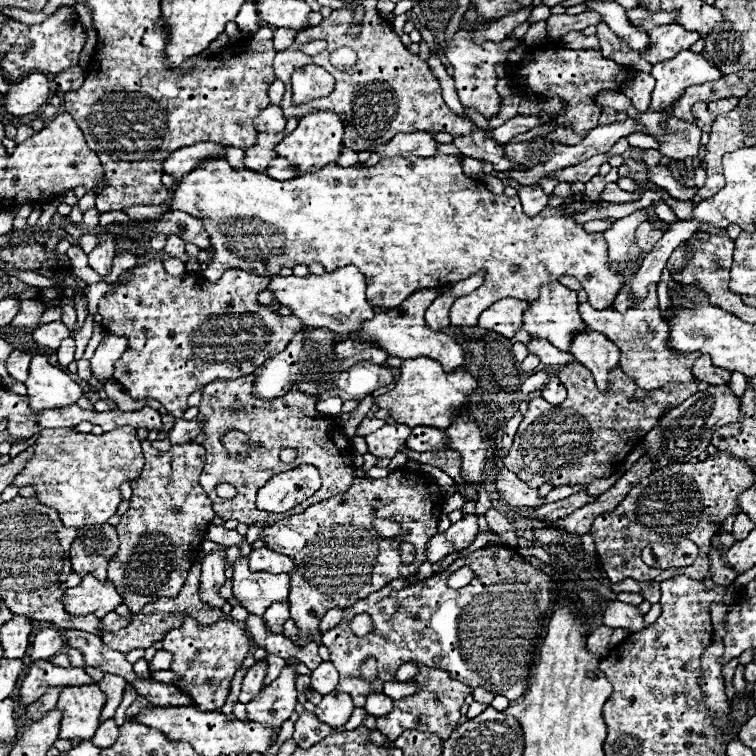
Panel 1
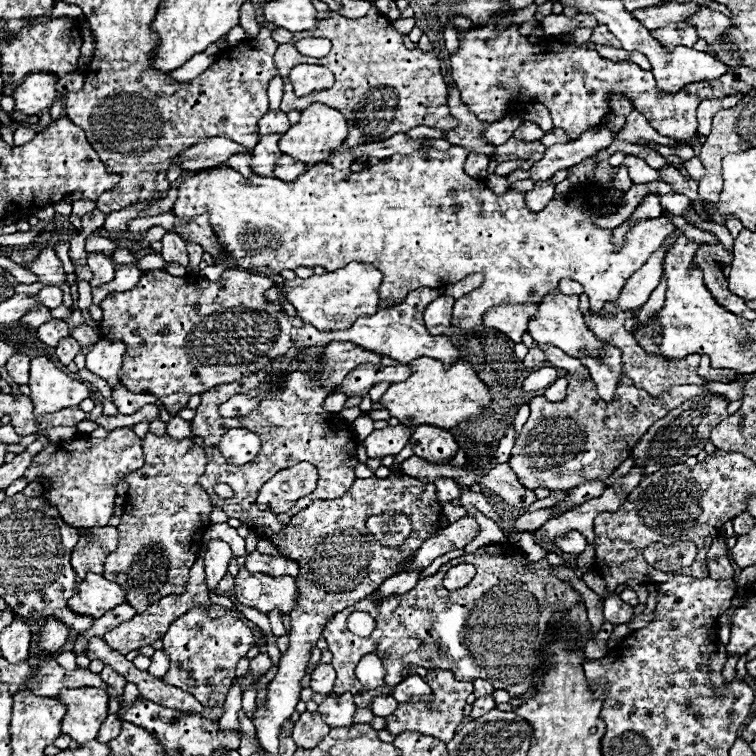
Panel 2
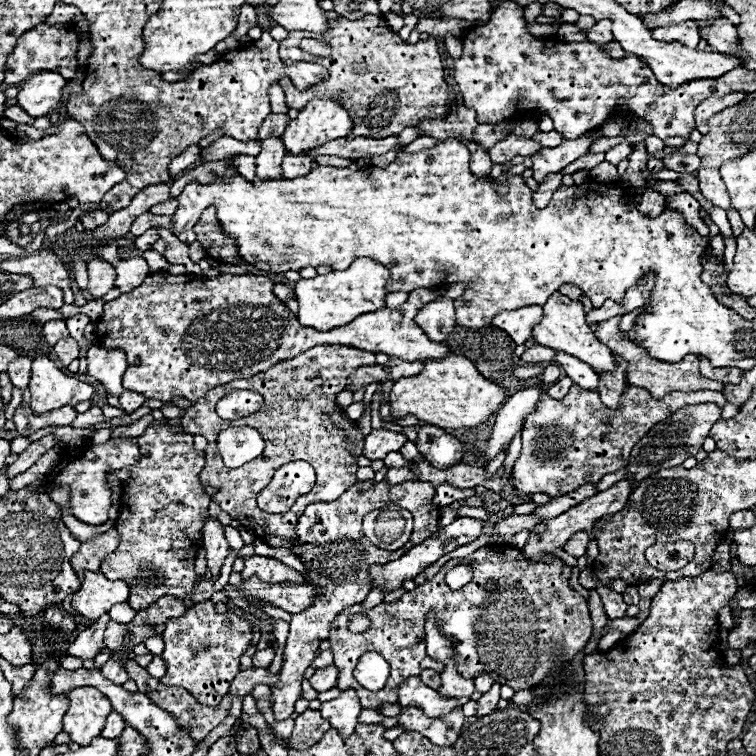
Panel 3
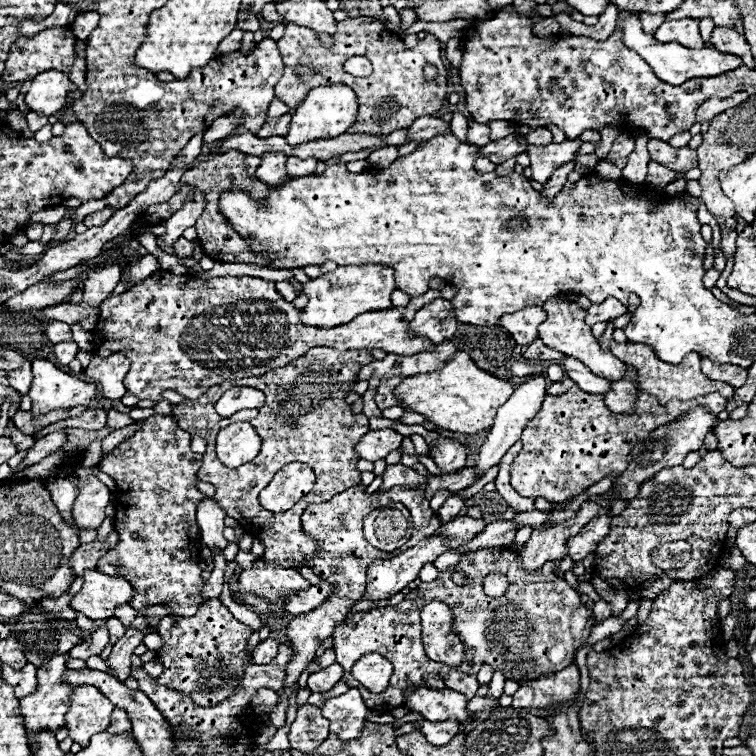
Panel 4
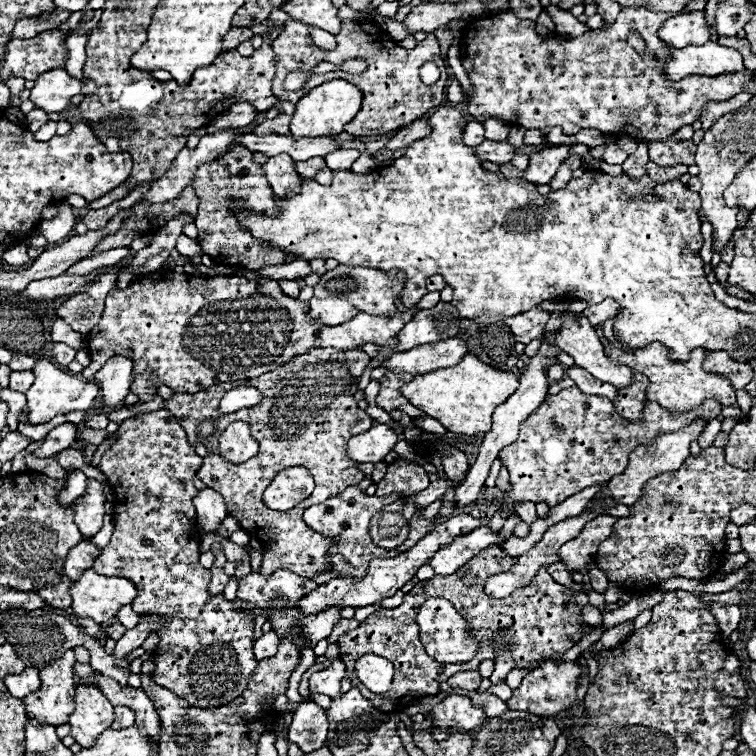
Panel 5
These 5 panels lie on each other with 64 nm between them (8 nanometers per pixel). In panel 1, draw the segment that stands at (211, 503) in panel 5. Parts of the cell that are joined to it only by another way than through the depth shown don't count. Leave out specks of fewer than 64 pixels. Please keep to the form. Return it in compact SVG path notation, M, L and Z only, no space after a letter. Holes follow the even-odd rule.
M226 546L214 548L214 552L206 554L202 558L202 578L200 578L200 596L204 602L212 604L214 608L224 606L224 598L218 596L220 586L224 584L226 576Z

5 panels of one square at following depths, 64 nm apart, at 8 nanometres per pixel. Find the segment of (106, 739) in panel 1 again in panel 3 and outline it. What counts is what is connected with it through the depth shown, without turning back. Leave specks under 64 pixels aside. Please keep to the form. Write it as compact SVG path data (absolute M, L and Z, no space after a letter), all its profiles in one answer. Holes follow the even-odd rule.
M110 712L110 716L108 716L108 720L106 720L106 728L104 728L104 732L102 732L102 736L108 736L108 738L118 738L122 732L124 732L124 728L126 728L126 722L124 722L124 718L118 714L118 712Z

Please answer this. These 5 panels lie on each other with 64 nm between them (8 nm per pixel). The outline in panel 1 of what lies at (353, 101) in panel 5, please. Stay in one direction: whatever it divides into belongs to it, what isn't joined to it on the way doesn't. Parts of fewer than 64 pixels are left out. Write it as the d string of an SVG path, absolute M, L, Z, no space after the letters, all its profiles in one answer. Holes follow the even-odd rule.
M316 110L312 114L306 114L304 118L300 118L296 130L292 134L284 136L284 140L276 146L276 152L278 152L278 156L292 160L292 164L296 164L298 176L300 176L300 174L314 172L316 168L324 168L324 164L336 162L336 158L342 152L342 136L344 136L344 126L336 112Z

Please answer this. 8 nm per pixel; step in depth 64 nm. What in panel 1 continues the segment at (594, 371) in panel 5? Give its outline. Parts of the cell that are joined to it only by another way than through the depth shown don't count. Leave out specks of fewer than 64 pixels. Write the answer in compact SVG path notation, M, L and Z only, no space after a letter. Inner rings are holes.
M560 282L556 284L546 284L538 296L538 300L530 302L528 312L524 314L524 330L532 336L532 338L542 338L548 340L550 344L554 344L558 350L562 352L570 352L572 340L578 332L584 332L586 324L578 314L578 296L576 292L568 290L566 286L562 286Z

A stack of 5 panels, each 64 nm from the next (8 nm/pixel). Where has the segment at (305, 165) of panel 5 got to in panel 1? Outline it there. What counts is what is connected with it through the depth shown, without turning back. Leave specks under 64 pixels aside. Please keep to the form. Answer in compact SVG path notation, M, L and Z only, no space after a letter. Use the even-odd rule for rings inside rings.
M276 156L274 160L270 160L270 166L268 166L268 176L270 178L276 178L276 180L292 180L296 178L296 168L282 156Z

